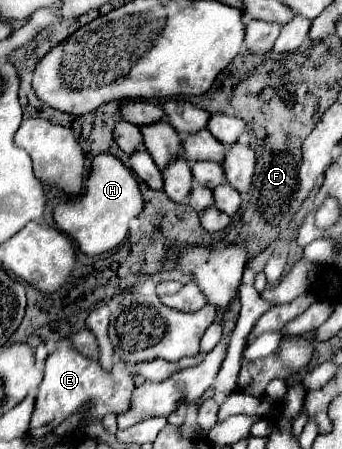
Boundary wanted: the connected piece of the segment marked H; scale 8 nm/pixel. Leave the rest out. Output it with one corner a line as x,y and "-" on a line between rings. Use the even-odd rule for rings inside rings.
98,154
92,160
92,170
88,174
84,194
80,198
58,204
54,210
54,220
58,224
58,230
68,234
84,254
96,256
116,248
126,238
128,222
138,216
142,208
144,198
134,178
134,172
126,168
116,156

